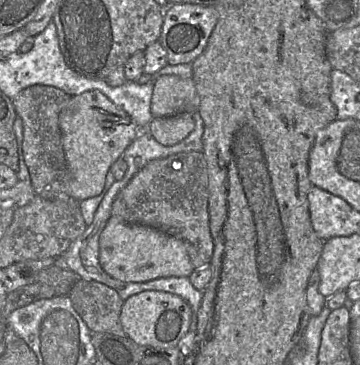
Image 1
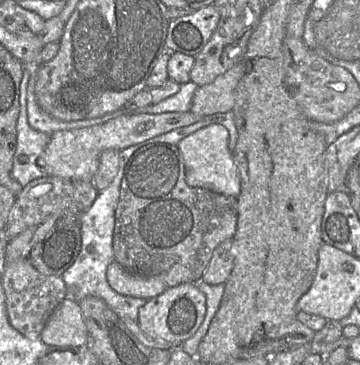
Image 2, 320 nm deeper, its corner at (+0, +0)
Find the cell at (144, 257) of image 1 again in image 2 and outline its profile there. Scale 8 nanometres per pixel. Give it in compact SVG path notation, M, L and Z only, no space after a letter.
M116 261L108 265L106 278L117 293L147 300L160 295L167 288L159 277L131 272Z

